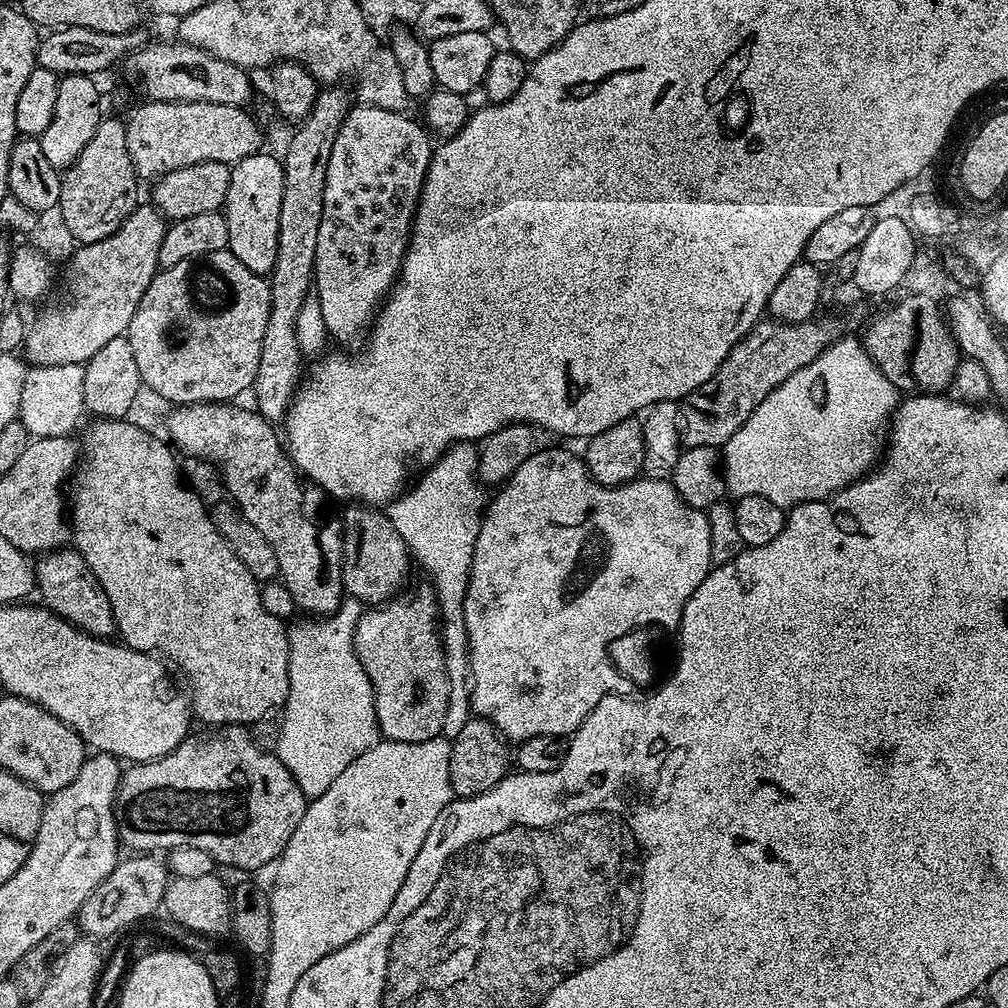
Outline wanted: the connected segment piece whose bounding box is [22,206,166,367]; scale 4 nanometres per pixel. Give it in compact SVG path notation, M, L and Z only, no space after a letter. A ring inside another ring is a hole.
M136 207L110 238L77 247L77 252L68 260L72 296L42 309L40 317L31 321L22 349L29 365L85 365L106 342L127 333L130 318L134 318L134 310L138 310L138 302L142 302L142 294L146 294L146 286L150 286L160 268L158 250L162 246L166 220L155 207L147 207Z

